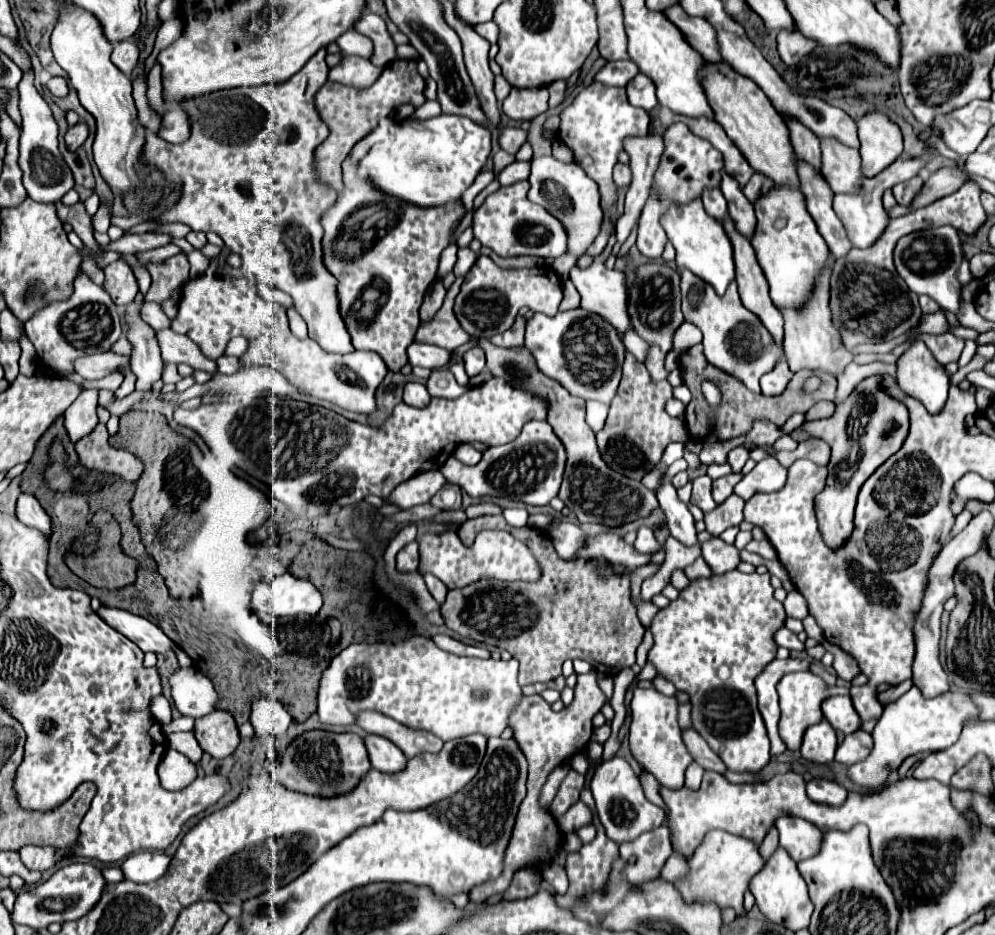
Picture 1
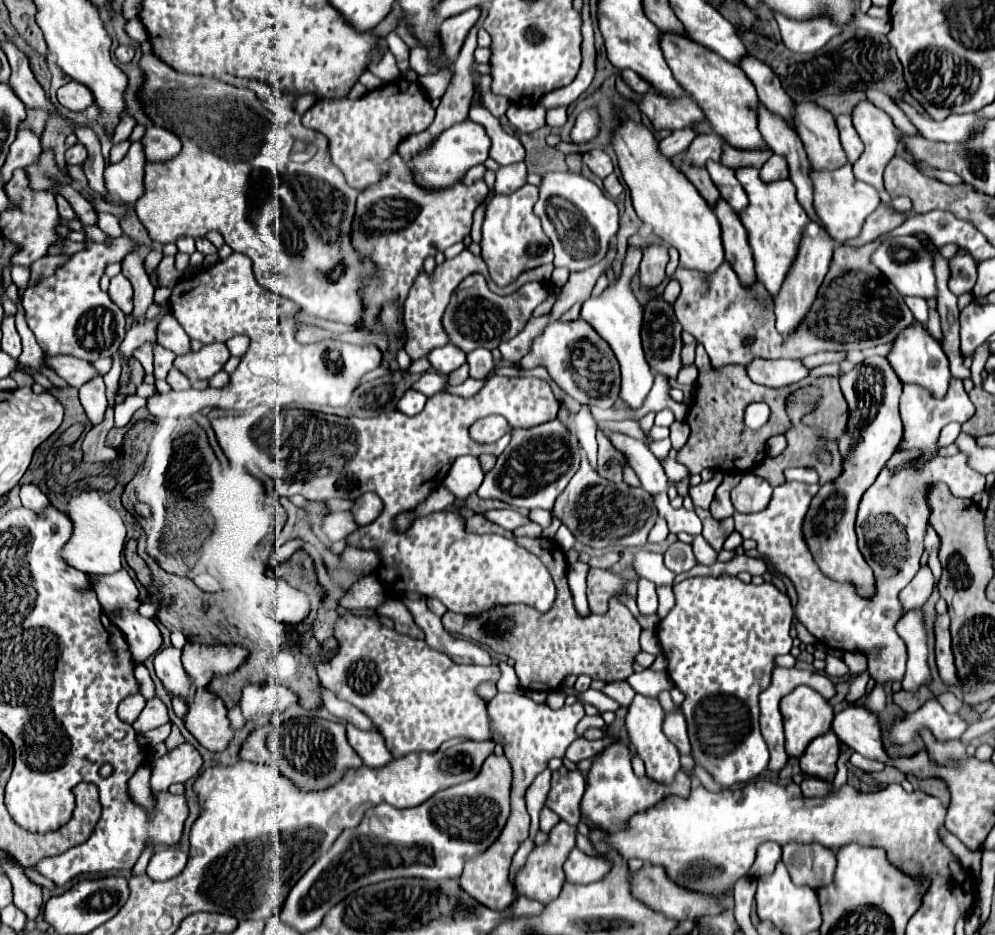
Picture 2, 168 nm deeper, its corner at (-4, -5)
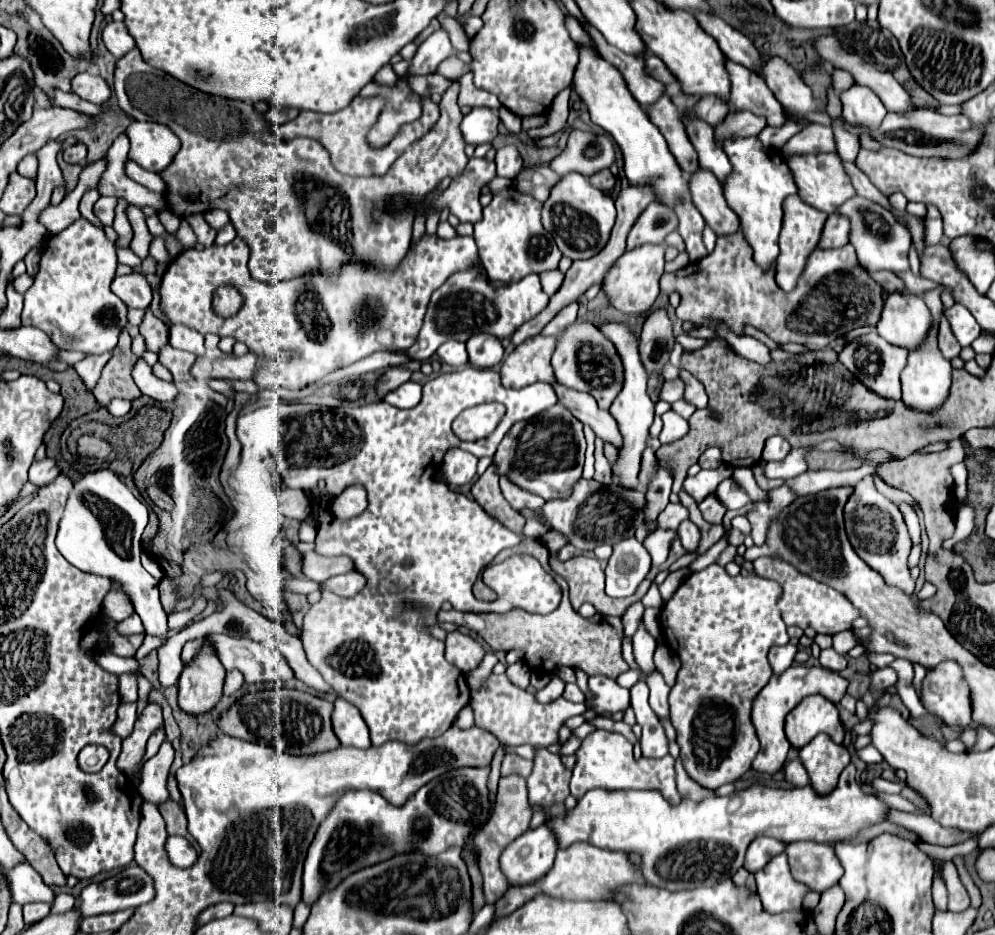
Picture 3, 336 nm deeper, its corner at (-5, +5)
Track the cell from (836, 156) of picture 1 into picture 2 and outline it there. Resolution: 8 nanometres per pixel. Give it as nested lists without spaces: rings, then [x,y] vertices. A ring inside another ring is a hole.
[[[799,103],[797,133],[815,171],[835,171],[847,163],[847,155],[835,127],[835,117],[829,111],[815,107],[815,103]]]

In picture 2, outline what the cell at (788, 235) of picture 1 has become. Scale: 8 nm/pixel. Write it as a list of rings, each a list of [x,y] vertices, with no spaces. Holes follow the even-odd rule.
[[[757,169],[735,171],[735,175],[749,195],[749,207],[739,217],[749,233],[749,243],[751,243],[753,257],[757,263],[755,265],[757,279],[763,283],[763,287],[775,299],[779,295],[779,289],[781,289],[795,257],[797,257],[809,217],[803,211],[803,207],[799,205],[799,201],[795,197],[795,185],[789,179],[775,181],[775,183],[763,183],[759,179]]]

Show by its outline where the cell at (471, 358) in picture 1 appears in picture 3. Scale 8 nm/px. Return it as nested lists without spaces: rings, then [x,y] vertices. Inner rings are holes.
[[[476,333],[466,341],[472,367],[496,367],[502,361],[504,347],[498,337],[490,333]]]

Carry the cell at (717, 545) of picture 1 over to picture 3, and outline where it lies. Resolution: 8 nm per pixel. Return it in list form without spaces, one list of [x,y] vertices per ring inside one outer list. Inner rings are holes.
[[[682,521],[678,527],[678,539],[682,543],[682,547],[686,547],[690,553],[696,549],[698,541],[700,541],[700,531],[692,521]]]

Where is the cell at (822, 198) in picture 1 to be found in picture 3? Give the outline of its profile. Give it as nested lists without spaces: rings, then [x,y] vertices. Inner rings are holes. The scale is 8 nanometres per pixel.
[[[730,59],[724,61],[724,67],[730,75],[730,103],[734,109],[758,113],[760,117],[766,117],[768,125],[772,127],[780,127],[786,123],[782,105],[776,101],[768,85],[764,85],[762,77]]]

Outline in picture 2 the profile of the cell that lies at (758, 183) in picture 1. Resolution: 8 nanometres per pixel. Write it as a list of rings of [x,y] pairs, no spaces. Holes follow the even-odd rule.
[[[771,155],[769,161],[759,169],[759,175],[765,183],[777,181],[777,179],[787,179],[789,171],[787,171],[787,161],[781,155]]]

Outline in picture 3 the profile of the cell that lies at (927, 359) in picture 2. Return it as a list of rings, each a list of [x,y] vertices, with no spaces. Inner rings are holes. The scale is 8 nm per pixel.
[[[894,291],[888,293],[876,327],[878,335],[888,343],[912,349],[928,335],[928,329],[932,327],[930,321],[930,313],[922,297],[908,291]]]

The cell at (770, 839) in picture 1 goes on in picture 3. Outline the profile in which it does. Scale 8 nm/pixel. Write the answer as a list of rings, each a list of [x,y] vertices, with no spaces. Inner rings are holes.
[[[758,837],[756,841],[750,843],[748,851],[746,851],[746,859],[744,859],[744,869],[750,873],[756,873],[760,869],[764,869],[764,865],[780,855],[786,849],[786,845],[782,841],[770,839],[770,837]]]

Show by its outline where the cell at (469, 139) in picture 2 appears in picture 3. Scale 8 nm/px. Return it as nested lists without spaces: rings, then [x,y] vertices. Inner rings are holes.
[[[478,107],[472,109],[464,119],[462,119],[462,133],[464,133],[464,141],[472,143],[472,145],[480,145],[480,143],[492,143],[492,139],[498,135],[498,123],[500,117],[486,109],[486,107]]]

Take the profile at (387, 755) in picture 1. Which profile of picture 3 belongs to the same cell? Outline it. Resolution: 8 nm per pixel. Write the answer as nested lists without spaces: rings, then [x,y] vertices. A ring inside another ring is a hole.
[[[336,697],[334,701],[332,727],[340,745],[350,745],[350,747],[360,747],[360,749],[370,747],[368,727],[360,711],[352,703],[344,701],[342,697]]]

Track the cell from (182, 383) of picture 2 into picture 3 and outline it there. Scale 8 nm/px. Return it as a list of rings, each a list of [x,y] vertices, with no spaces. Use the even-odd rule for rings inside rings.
[[[168,343],[168,345],[164,345],[160,349],[158,363],[162,363],[174,375],[174,381],[186,381],[186,379],[190,379],[190,369],[196,363],[196,355],[184,353],[180,349],[174,349]]]

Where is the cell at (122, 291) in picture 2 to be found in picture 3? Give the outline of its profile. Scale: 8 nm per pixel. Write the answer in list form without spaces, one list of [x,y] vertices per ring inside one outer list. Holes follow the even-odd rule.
[[[132,273],[124,277],[116,277],[112,283],[112,291],[128,305],[146,309],[152,301],[152,289],[142,273]]]

